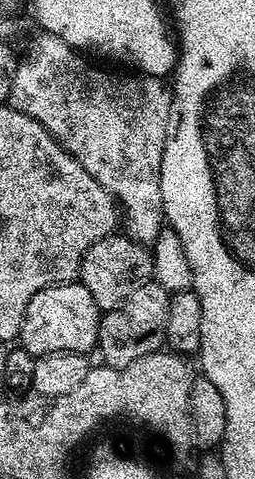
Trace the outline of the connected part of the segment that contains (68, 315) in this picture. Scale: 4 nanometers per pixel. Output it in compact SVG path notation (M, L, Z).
M80 281L57 283L54 287L43 289L35 293L35 297L31 297L23 317L19 345L35 357L47 353L83 355L92 352L97 345L102 314L95 305L95 297L87 293Z

